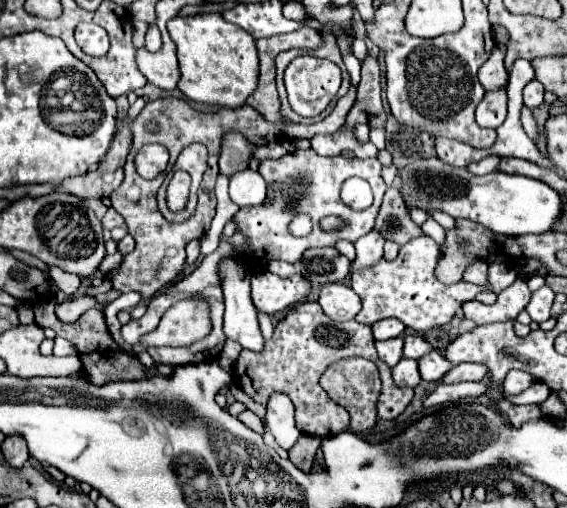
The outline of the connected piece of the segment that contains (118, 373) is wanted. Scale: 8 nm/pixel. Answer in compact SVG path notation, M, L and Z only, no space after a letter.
M109 290L105 294L97 294L95 300L97 300L97 306L89 308L77 322L73 324L65 324L61 320L57 320L57 316L53 314L53 302L39 302L33 306L35 310L35 322L39 326L47 326L47 328L53 328L55 334L63 336L67 340L71 340L73 344L77 344L79 348L79 354L81 354L81 360L83 360L83 366L85 366L85 376L93 382L93 384L109 384L109 382L117 382L117 380L147 380L147 374L143 370L143 366L139 364L137 358L131 358L129 354L125 354L111 338L111 334L107 332L107 326L105 326L105 304L113 302L115 298L119 298L121 292L119 290Z

